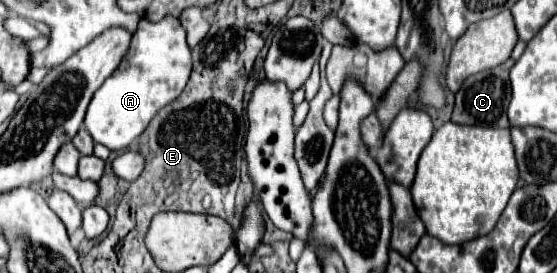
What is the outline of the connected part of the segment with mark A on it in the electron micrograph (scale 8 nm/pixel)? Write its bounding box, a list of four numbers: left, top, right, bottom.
[83,16,191,150]

